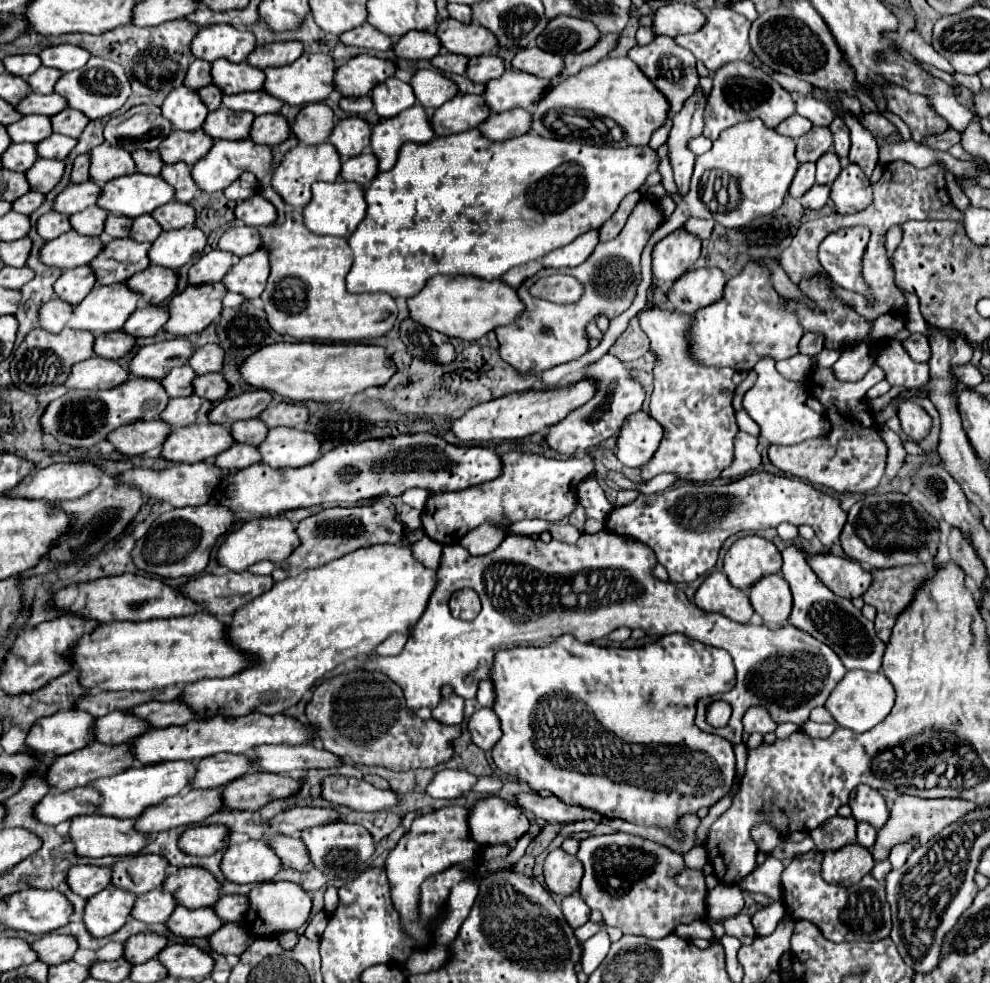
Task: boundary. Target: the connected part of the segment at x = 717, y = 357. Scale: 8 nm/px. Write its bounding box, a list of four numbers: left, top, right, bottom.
[690,264,804,372]

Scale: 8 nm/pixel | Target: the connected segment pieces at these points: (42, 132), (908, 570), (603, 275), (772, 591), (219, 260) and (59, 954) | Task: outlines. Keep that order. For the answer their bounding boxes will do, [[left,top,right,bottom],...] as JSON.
[[6,116,52,144],[862,564,936,644],[494,198,662,376],[750,574,792,626],[188,250,234,286],[32,932,78,966]]

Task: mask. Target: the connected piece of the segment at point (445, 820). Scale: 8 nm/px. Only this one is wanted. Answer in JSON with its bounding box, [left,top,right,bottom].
[384,804,482,942]

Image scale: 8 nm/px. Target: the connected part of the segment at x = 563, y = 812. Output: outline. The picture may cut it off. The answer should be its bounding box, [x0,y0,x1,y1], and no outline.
[518,790,602,824]

